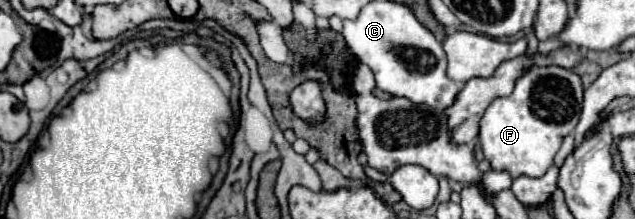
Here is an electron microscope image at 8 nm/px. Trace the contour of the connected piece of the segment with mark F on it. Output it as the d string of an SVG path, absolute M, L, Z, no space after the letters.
M532 65L516 79L514 91L508 97L498 97L486 107L486 113L482 115L482 121L480 121L480 135L478 135L482 153L492 169L496 169L496 171L508 169L512 179L516 179L520 175L538 179L548 171L548 167L552 167L554 155L558 153L562 139L568 133L572 133L578 123L580 111L582 111L580 75L576 75L572 69L564 69L558 65L546 65L546 67Z

